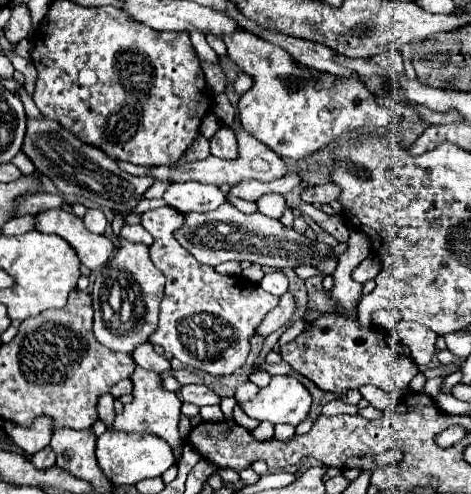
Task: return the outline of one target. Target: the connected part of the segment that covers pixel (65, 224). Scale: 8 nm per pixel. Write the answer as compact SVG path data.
M64 209L44 211L42 215L36 215L36 229L42 229L44 233L58 233L60 237L64 237L78 251L82 265L92 271L104 267L116 251L114 243L106 235L90 233L80 217Z

